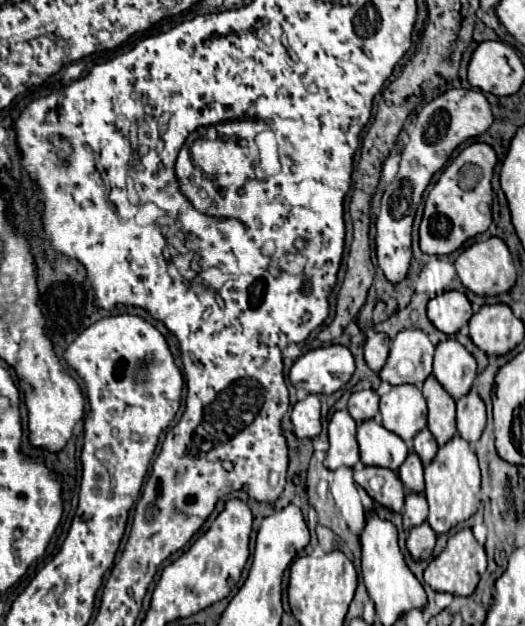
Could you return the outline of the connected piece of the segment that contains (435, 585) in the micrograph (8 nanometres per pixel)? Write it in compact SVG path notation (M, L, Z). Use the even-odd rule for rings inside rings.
M462 529L456 535L452 535L448 539L446 549L428 565L428 569L424 571L424 581L434 589L434 591L442 591L442 593L452 593L452 595L460 595L460 597L468 597L474 593L480 575L486 571L486 553L484 547L474 539L470 529Z

